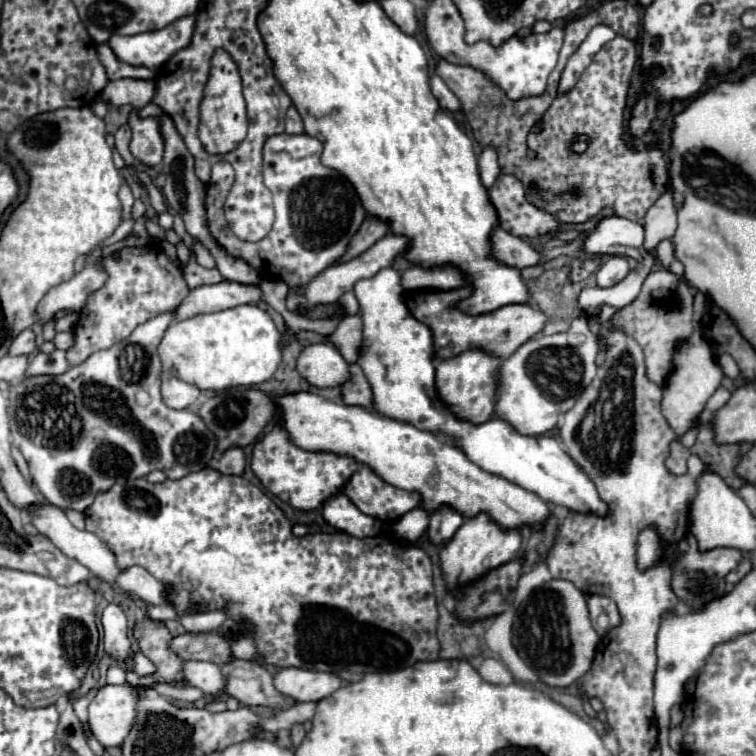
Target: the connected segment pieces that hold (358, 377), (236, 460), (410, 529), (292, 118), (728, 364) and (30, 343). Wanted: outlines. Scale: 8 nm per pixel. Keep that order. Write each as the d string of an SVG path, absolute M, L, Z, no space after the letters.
M358 363L350 365L350 379L342 385L342 399L346 405L360 405L366 409L370 409L372 405L370 385Z
M230 447L230 451L224 451L220 459L210 459L208 467L224 473L224 475L242 475L246 465L244 451L240 447Z
M424 509L408 511L394 525L396 535L406 541L416 541L426 531L426 527L428 527L428 513Z
M290 107L288 113L286 113L286 133L292 133L292 135L302 135L304 133L302 119L300 119L300 115L294 107Z
M718 355L718 365L722 367L722 371L724 371L728 377L732 377L732 379L740 377L738 365L734 363L734 359L730 359L730 355Z
M24 329L10 345L10 355L32 355L36 351L36 337L32 329Z

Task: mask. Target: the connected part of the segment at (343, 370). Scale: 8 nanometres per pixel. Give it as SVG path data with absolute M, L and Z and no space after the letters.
M328 343L304 347L296 361L296 369L314 387L336 387L348 379L348 363Z

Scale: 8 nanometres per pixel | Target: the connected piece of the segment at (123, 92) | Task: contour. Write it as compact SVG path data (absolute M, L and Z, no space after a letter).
M118 79L110 81L100 99L110 105L132 105L134 109L142 109L154 97L154 83L152 81L138 81L138 79Z

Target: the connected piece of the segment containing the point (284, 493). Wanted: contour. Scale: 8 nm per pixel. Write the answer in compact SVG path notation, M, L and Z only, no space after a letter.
M276 425L270 433L266 433L266 437L262 437L254 445L250 467L260 479L260 483L278 499L292 505L294 509L310 511L318 509L318 505L322 505L332 495L342 493L344 485L348 483L348 477L354 475L360 465L350 457L340 457L332 453L310 453L298 449L294 443L288 441L284 427Z

